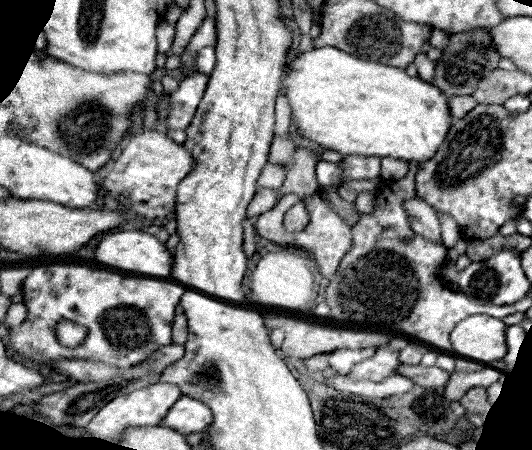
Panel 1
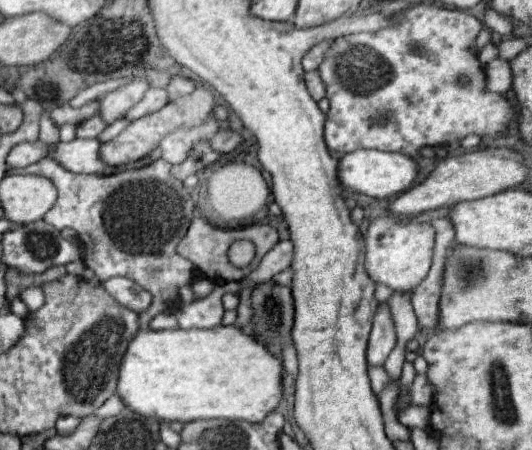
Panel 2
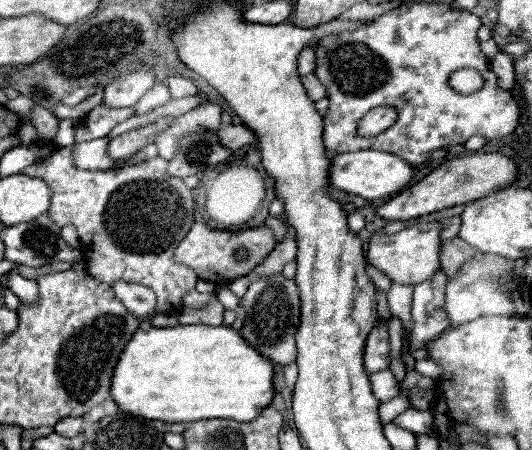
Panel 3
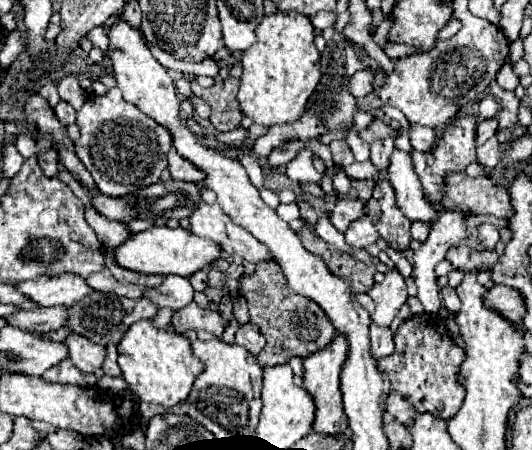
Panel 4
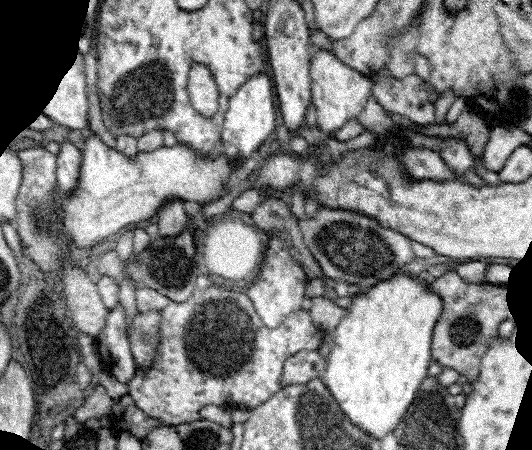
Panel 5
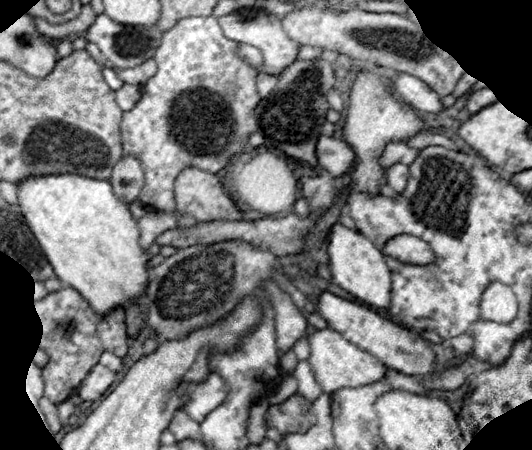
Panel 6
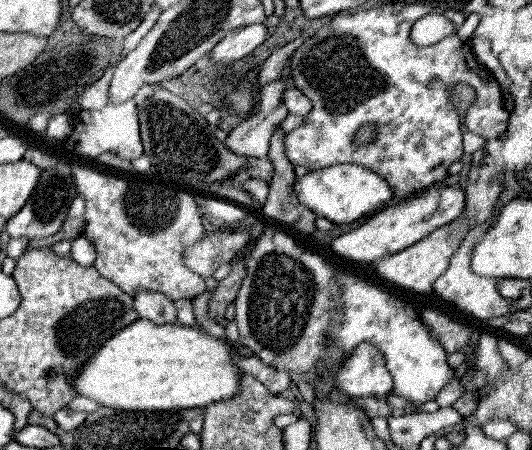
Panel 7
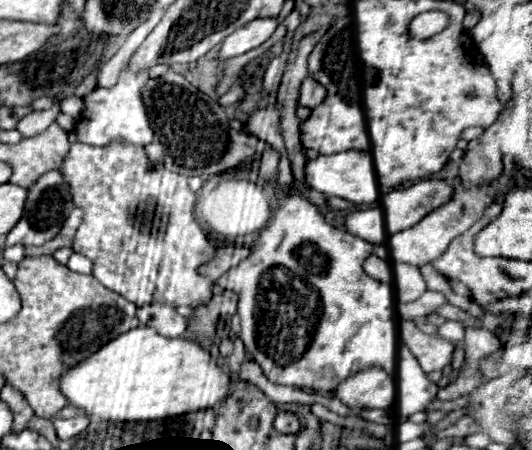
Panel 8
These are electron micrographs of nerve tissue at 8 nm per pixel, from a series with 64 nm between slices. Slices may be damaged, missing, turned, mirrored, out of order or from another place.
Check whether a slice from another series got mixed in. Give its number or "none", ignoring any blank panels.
4

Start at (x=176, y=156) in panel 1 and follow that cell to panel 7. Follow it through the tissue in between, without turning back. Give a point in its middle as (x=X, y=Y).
(x=416, y=270)

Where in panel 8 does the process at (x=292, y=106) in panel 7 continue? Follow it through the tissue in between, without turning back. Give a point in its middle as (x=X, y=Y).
(x=312, y=95)

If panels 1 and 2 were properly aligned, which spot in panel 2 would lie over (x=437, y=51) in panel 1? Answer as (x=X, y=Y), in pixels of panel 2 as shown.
(x=157, y=448)

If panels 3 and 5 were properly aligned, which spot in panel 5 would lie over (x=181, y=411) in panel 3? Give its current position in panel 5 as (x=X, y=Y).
(x=416, y=364)

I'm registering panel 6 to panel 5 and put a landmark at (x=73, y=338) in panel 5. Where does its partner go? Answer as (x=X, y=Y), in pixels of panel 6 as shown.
(x=285, y=2)

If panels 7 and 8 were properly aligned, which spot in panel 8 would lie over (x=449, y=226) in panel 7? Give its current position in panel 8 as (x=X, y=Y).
(x=446, y=210)

